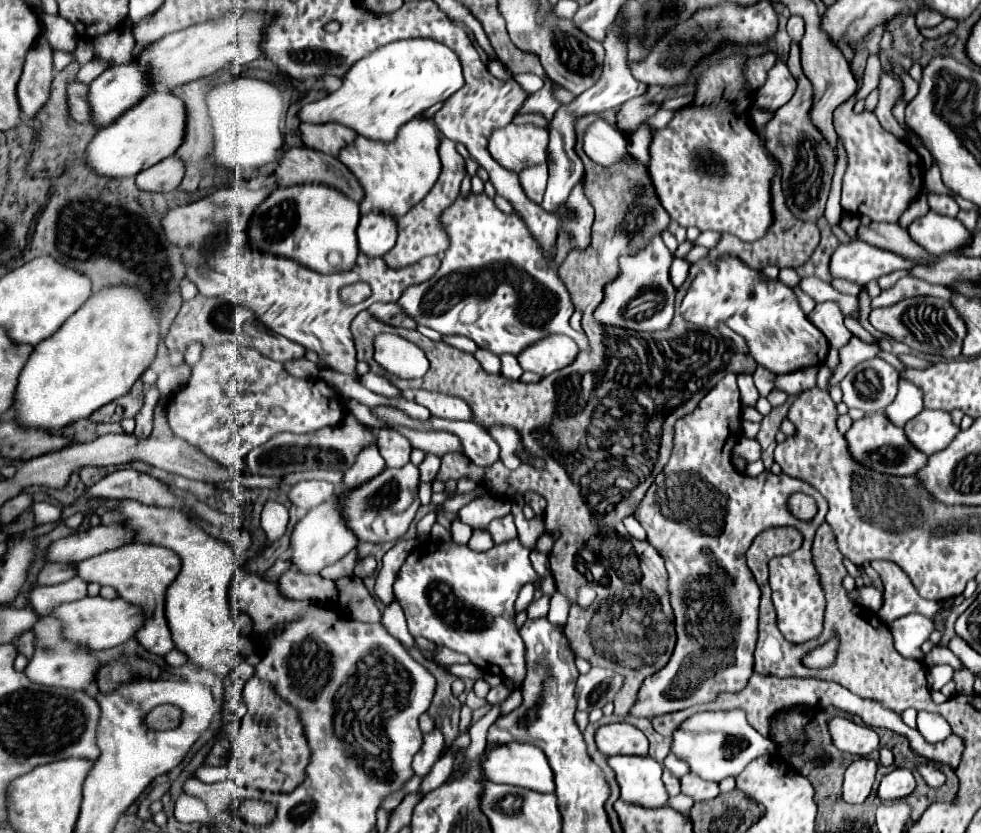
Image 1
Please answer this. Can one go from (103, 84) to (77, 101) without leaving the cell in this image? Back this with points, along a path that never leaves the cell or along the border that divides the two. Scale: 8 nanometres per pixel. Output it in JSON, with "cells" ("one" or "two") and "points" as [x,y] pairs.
{"cells":"two","points":[[89,85],[89,93],[87,94],[87,96],[89,108],[91,111],[90,123]]}

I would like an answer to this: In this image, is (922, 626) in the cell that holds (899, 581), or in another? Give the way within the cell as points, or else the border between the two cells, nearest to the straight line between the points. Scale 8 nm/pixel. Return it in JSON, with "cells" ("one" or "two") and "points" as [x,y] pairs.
{"cells":"two","points":[[888,627],[892,621],[896,621],[901,616],[911,614],[920,614],[933,619]]}

